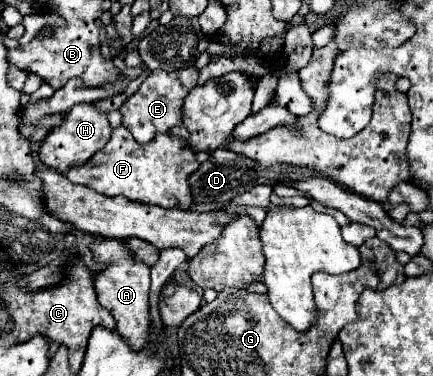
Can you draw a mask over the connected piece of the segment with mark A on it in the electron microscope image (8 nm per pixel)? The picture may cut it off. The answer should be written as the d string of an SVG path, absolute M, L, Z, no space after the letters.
M107 238L107 240L101 240L99 244L93 244L93 254L95 254L97 262L109 264L109 268L95 274L95 290L99 296L99 304L113 314L113 318L117 322L117 332L121 332L121 336L125 336L125 340L129 340L129 346L137 348L137 352L141 352L141 348L145 348L145 340L149 340L149 332L151 332L149 266L143 262L135 262L129 248L121 240L115 240L115 238Z

